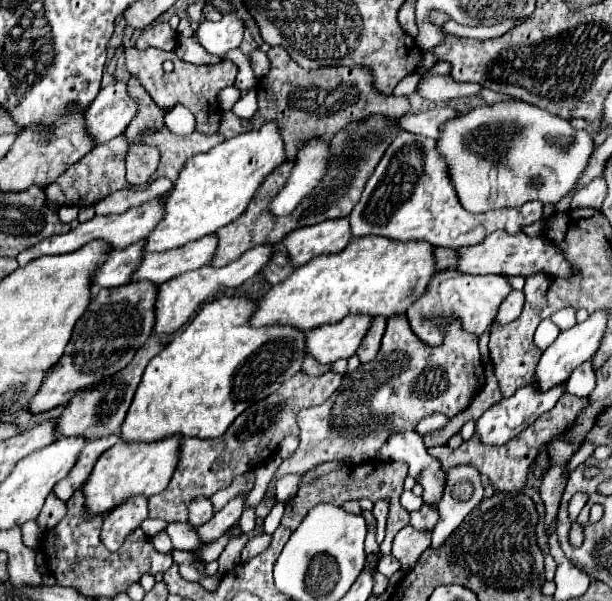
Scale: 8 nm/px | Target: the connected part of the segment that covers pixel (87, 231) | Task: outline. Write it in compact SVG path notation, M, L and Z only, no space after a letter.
M162 193L150 201L144 201L142 205L136 205L120 215L94 215L90 221L86 223L80 223L76 229L70 229L68 233L62 233L62 235L52 235L36 245L32 245L30 249L24 249L16 259L18 259L18 265L26 265L30 259L36 259L36 257L42 257L42 255L60 255L60 253L70 253L74 249L80 249L82 245L86 245L88 241L94 241L94 239L104 239L108 241L114 249L124 249L140 239L146 239L148 233L152 233L152 229L156 229L156 225L160 223L160 217L164 217L164 197L168 197L168 193Z

